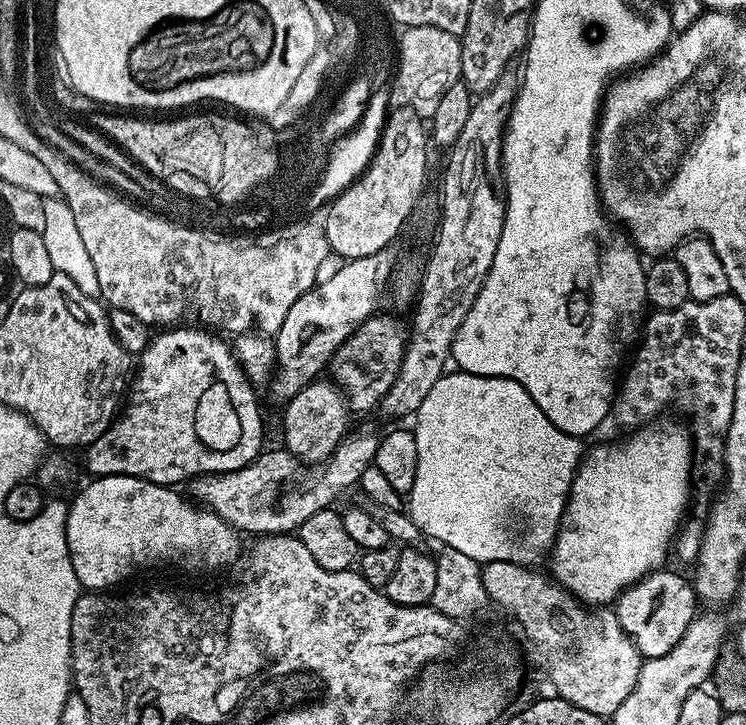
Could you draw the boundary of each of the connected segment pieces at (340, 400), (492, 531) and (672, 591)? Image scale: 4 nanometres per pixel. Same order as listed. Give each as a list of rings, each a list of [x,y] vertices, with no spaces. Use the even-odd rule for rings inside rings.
[[[317,378],[311,384],[307,384],[298,394],[294,394],[283,405],[284,408],[284,444],[283,447],[291,452],[293,456],[300,459],[300,463],[309,466],[323,464],[329,460],[332,451],[339,446],[341,440],[349,435],[348,416],[350,409],[348,401],[345,400],[343,392],[336,387],[335,383],[328,378]]]
[[[459,370],[449,371],[442,378],[438,378],[438,382],[434,382],[430,394],[426,394],[422,406],[418,406],[418,410],[414,413],[415,420],[418,474],[414,474],[414,486],[406,493],[406,511],[409,518],[418,526],[418,530],[425,537],[429,536],[430,539],[437,540],[437,545],[454,547],[467,557],[476,559],[480,565],[490,562],[510,562],[512,558],[514,564],[536,566],[543,556],[545,559],[552,551],[552,543],[556,541],[556,532],[560,528],[561,518],[564,517],[564,507],[576,477],[576,470],[586,452],[585,445],[580,445],[583,444],[581,437],[571,436],[558,430],[558,426],[554,426],[554,422],[550,422],[550,418],[542,414],[538,402],[534,402],[534,398],[530,398],[530,394],[526,394],[526,390],[518,386],[518,382],[510,378],[479,376]]]
[[[661,570],[643,576],[638,583],[625,588],[614,601],[614,609],[622,630],[633,640],[644,658],[670,654],[686,634],[686,626],[698,615],[696,589],[676,572]]]

